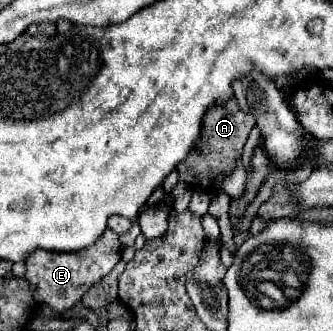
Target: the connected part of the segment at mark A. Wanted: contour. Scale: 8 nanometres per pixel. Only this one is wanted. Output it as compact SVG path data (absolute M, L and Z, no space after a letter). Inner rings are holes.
M229 100L225 106L213 106L207 110L205 118L203 118L203 128L201 128L201 138L197 142L197 146L193 146L189 158L185 158L185 162L181 162L177 166L179 178L181 182L189 184L189 186L197 186L201 190L205 190L207 194L217 194L221 192L221 182L235 170L239 158L241 158L241 150L243 144L249 136L249 132L255 126L255 118L247 112L243 112L237 106L237 100Z

